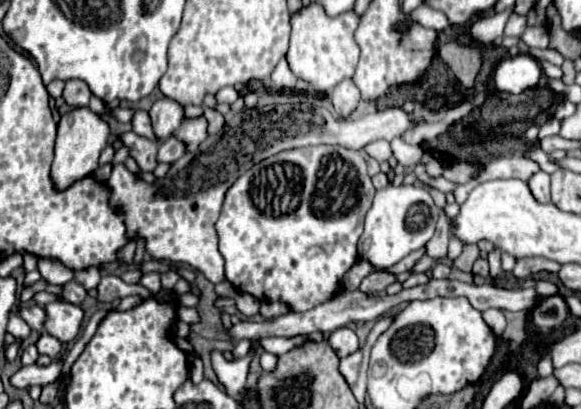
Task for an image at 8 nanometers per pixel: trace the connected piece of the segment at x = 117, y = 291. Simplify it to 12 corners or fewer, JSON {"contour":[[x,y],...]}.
{"contour":[[105,274],[97,286],[97,300],[111,302],[127,294],[145,298],[141,284],[127,286],[119,276]]}

